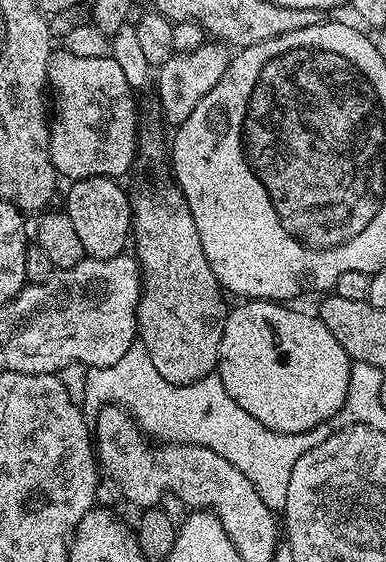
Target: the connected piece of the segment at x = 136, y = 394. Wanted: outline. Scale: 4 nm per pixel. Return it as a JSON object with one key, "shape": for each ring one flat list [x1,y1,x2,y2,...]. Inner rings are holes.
{"shape":[[138,341,131,346,129,353,125,353,125,357,121,357,121,361,104,367,92,367,87,372,82,406,88,412,95,413,101,407,112,405,128,411,140,431,160,444,195,443,199,447,213,449,217,457,225,457,229,465,237,465,237,469,241,469,241,473,245,473,245,477,253,481,257,497,261,497,261,501,265,501,265,505,276,513,282,512,285,497,289,494,289,476,293,473,293,465,297,465,297,461,301,461,301,457,305,457,309,449,321,445,321,441,328,439,333,430,330,423,322,423,305,433,277,433,261,425,257,417,249,417,249,413,245,413,245,409,241,409,241,405,237,405,237,401,233,401,233,397,225,393,225,385,217,373,206,375,196,383,181,384,165,381,165,377,161,377,161,373,157,373,156,367,153,366,149,349,145,349]]}

